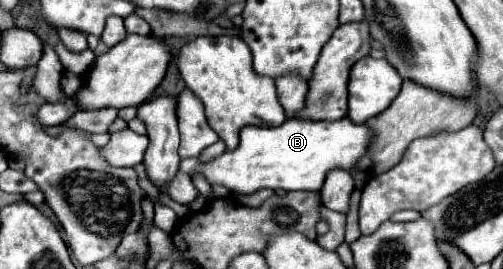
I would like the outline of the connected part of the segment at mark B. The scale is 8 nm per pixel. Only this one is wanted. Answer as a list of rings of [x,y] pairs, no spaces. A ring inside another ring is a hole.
[[[293,118],[293,120],[285,120],[281,126],[245,126],[241,130],[241,142],[237,146],[237,150],[233,152],[225,152],[219,158],[215,158],[209,164],[201,164],[195,158],[185,158],[179,162],[179,170],[185,170],[185,174],[205,174],[205,178],[211,184],[221,184],[225,188],[229,188],[231,192],[243,192],[243,194],[253,194],[261,188],[271,188],[271,190],[321,190],[327,174],[335,168],[343,168],[347,170],[355,182],[357,188],[361,190],[367,182],[367,174],[363,170],[357,168],[357,162],[369,152],[369,146],[373,142],[373,130],[365,124],[355,124],[349,122],[349,118],[341,118],[341,120],[309,120],[309,118]]]

